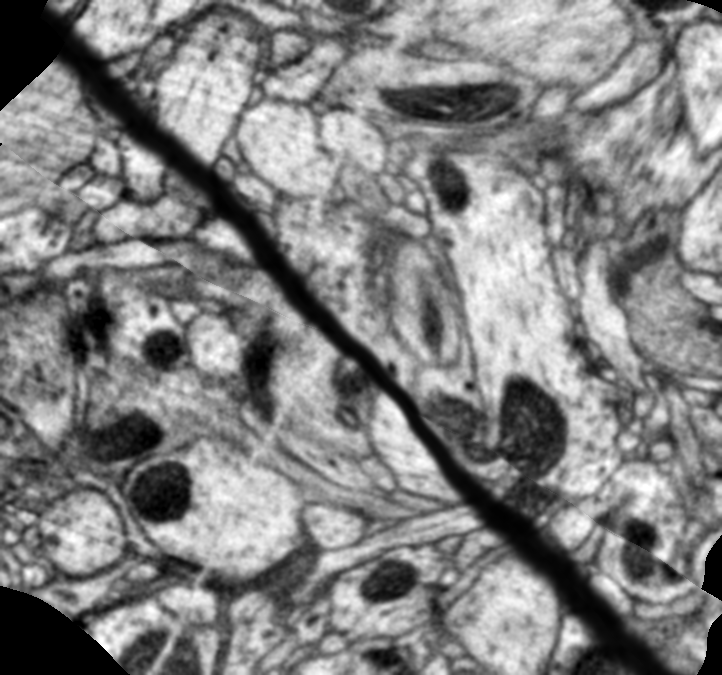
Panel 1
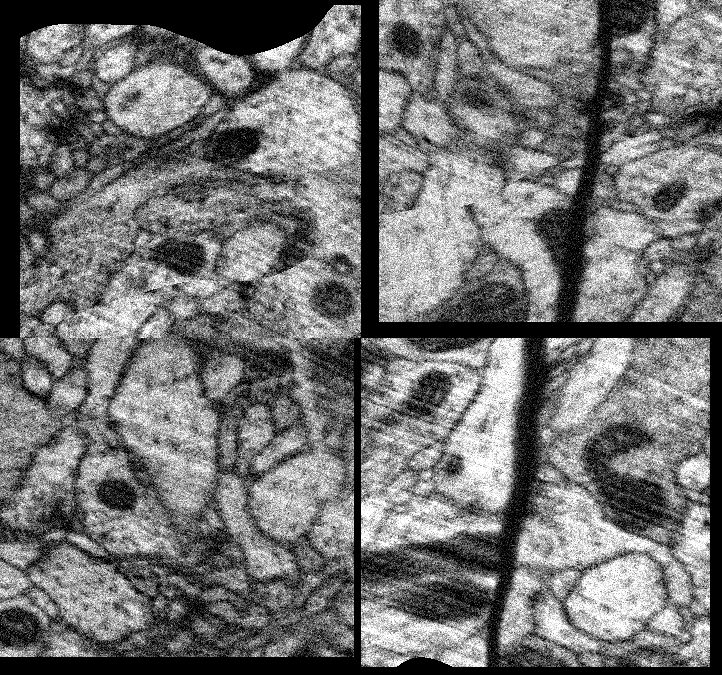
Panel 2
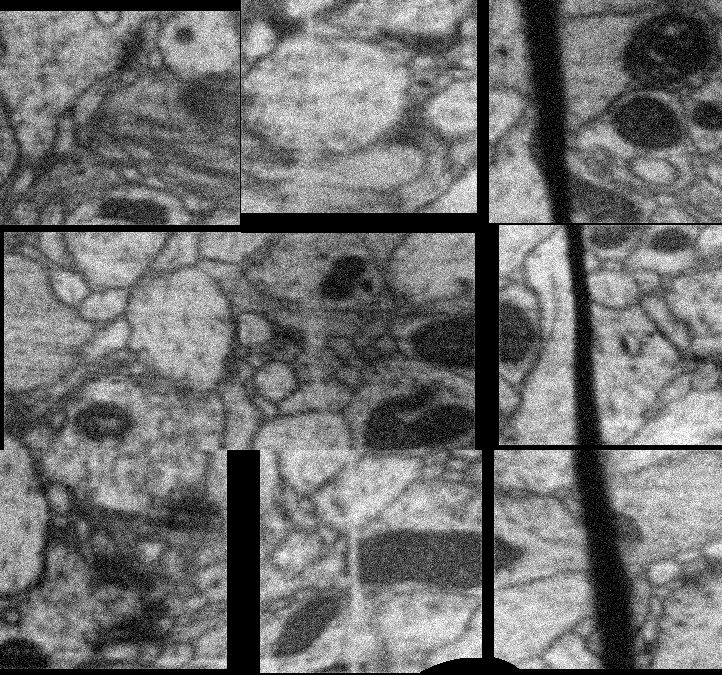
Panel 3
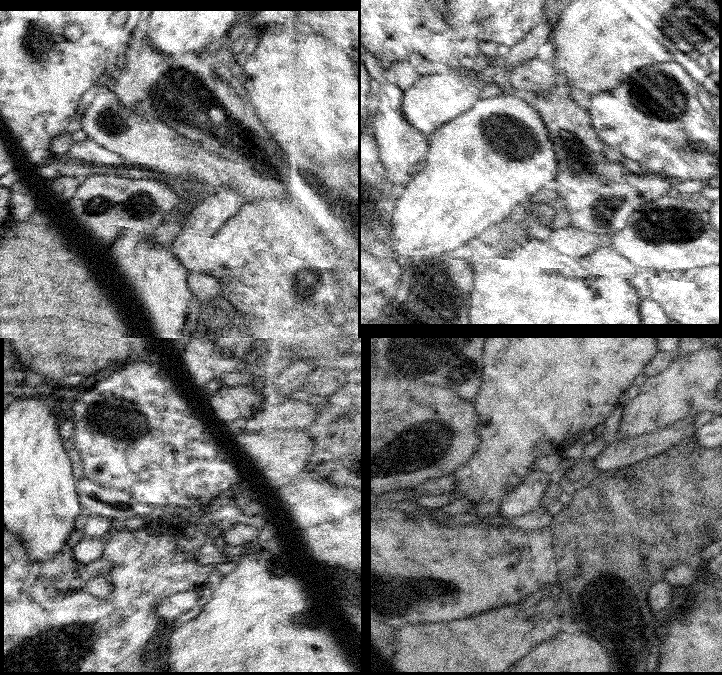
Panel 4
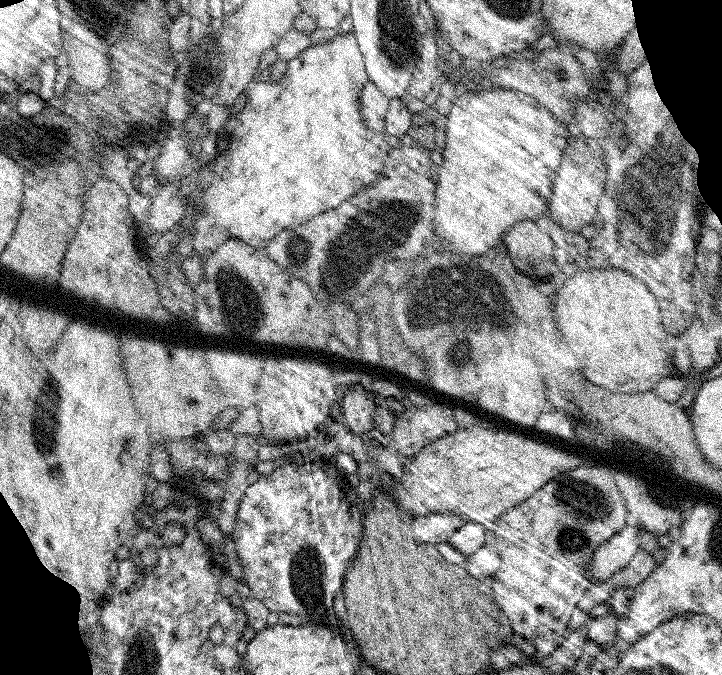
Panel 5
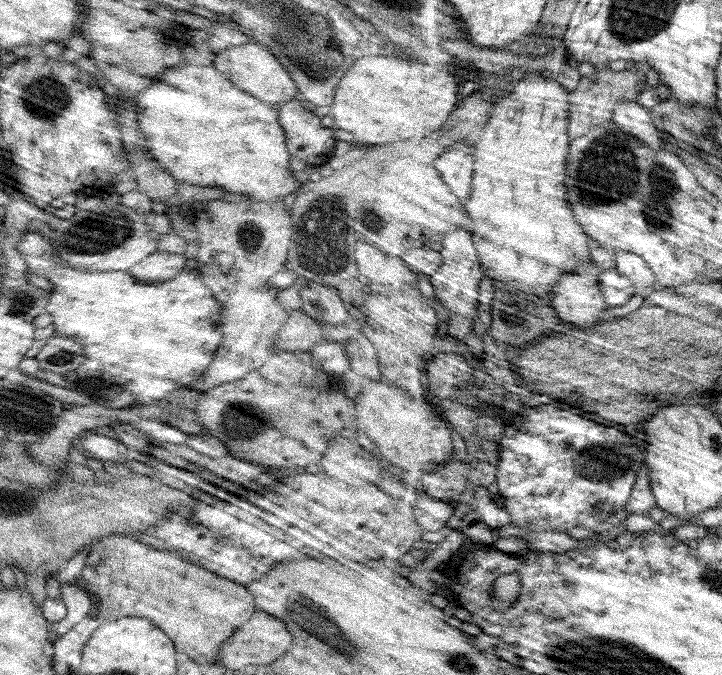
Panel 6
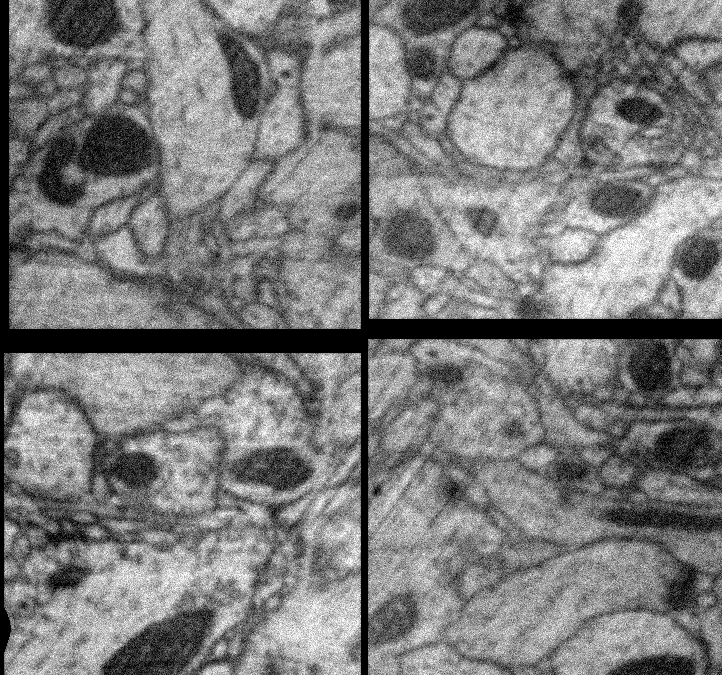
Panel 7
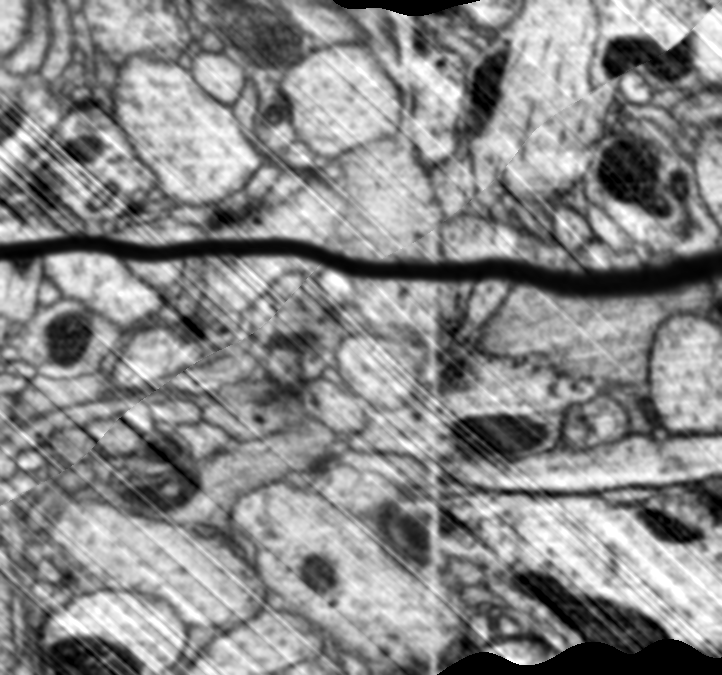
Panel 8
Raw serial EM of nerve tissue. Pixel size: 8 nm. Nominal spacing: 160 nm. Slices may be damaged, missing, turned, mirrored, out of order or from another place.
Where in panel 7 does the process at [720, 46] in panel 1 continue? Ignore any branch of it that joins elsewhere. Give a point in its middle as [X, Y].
[676, 667]

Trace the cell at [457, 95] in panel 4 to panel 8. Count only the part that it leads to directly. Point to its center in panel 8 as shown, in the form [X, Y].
[218, 75]

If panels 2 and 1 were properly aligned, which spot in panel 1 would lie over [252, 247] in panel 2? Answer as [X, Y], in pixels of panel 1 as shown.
[216, 367]

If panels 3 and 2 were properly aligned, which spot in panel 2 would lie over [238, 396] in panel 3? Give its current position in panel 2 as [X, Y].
[224, 450]

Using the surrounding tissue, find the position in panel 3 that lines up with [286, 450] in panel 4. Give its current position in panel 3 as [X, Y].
[342, 416]

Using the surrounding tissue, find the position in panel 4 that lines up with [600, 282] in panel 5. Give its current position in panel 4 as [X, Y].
[365, 68]

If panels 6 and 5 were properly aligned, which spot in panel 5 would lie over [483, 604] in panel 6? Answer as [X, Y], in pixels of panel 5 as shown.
[153, 526]

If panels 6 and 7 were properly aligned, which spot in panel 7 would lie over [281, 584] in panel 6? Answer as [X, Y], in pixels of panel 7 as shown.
[405, 607]

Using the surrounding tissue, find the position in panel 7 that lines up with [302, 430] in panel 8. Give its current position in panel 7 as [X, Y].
[455, 434]

